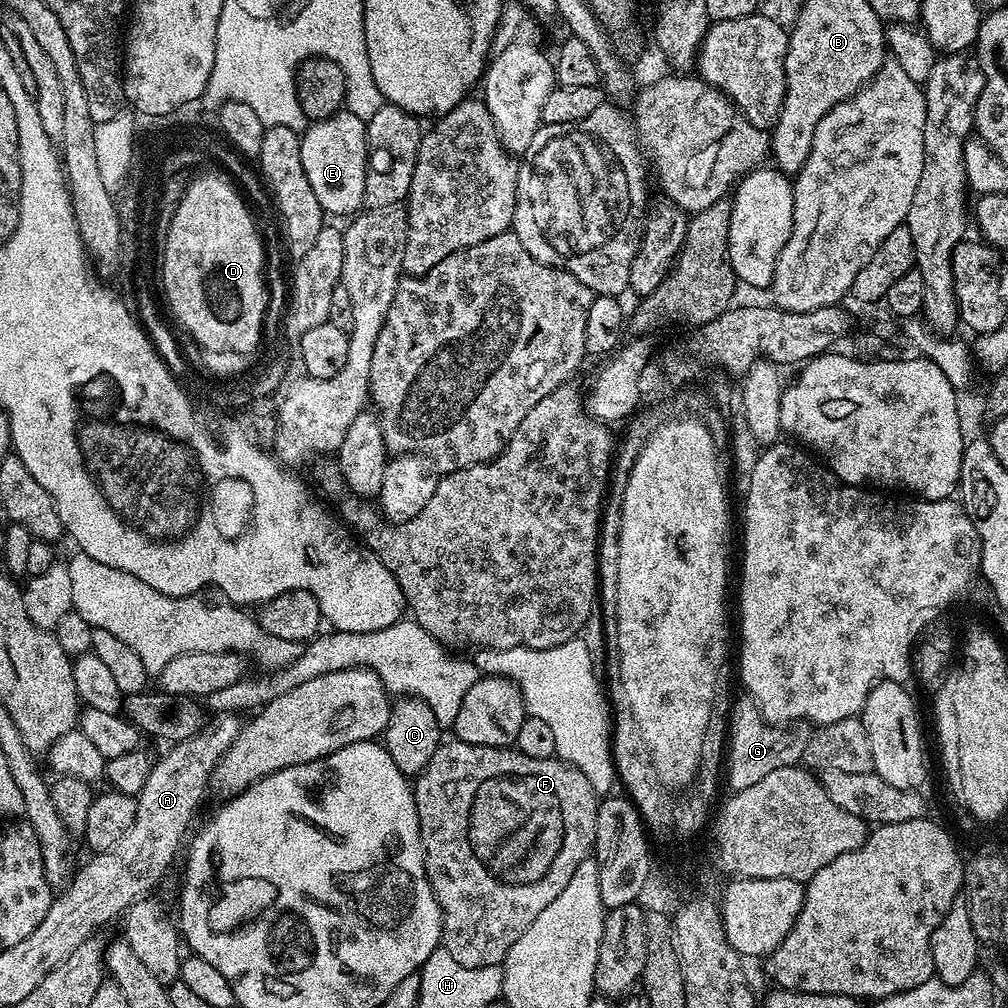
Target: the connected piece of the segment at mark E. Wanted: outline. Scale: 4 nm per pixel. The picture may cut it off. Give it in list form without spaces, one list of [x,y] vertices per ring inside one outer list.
[[[341,110],[330,118],[309,123],[300,138],[302,150],[302,170],[306,170],[306,179],[318,197],[318,206],[329,217],[351,217],[361,211],[366,186],[366,170],[368,169],[368,130],[365,121],[359,120],[353,112]]]

